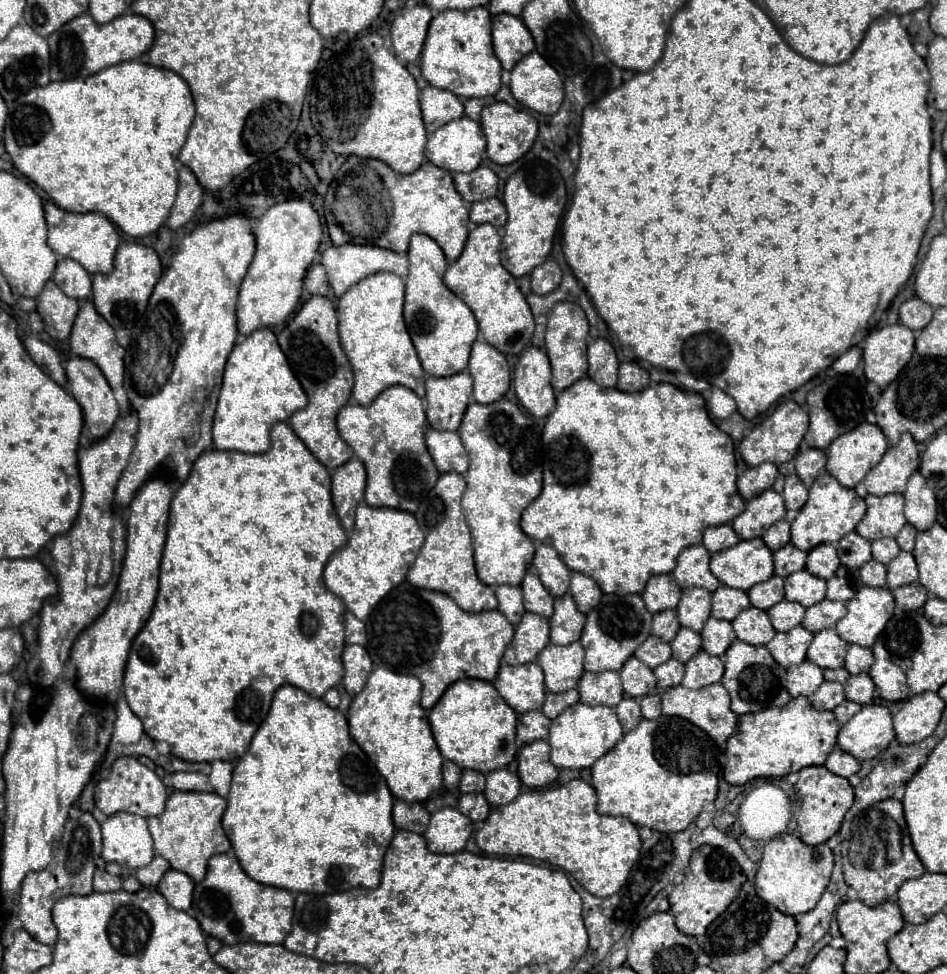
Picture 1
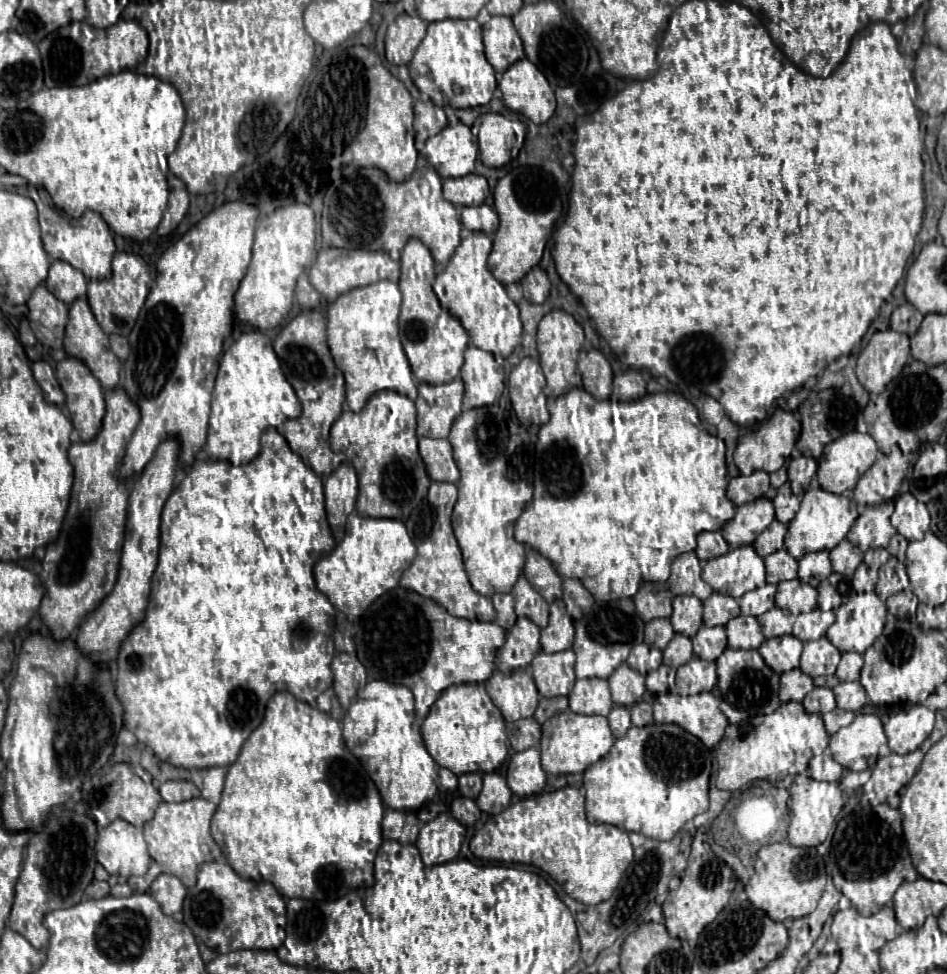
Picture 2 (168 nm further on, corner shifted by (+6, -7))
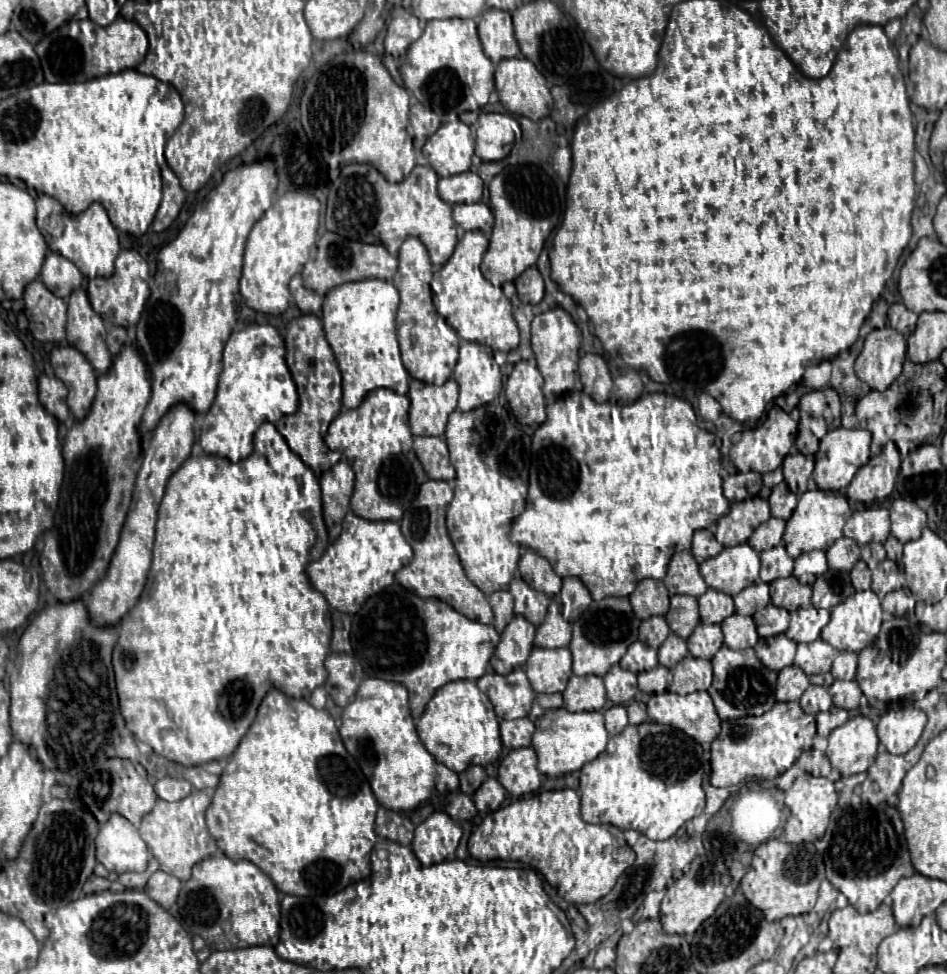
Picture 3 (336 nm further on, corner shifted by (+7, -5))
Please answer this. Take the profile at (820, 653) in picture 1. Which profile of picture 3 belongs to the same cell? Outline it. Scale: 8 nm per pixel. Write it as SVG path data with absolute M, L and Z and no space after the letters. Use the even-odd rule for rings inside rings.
M816 639L816 643L798 643L794 665L798 665L806 675L828 673L834 657L836 649L826 641Z

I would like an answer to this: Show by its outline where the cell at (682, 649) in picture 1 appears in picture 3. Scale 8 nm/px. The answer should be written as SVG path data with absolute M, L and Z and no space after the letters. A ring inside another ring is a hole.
M670 633L668 639L662 643L662 647L658 649L658 663L672 669L680 659L684 659L688 655L688 645L686 639Z

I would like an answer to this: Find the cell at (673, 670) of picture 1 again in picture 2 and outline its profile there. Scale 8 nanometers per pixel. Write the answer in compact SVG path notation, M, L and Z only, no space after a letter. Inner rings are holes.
M661 665L659 669L655 669L653 673L647 675L645 687L647 687L647 691L651 693L662 694L675 685L675 677L675 670L667 667L667 665Z

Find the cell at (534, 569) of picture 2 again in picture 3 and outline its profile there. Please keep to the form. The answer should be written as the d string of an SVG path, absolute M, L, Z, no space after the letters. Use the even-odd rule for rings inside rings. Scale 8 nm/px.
M528 549L522 557L520 557L520 575L522 579L536 591L546 593L548 597L556 597L562 589L562 579L554 573L554 569L550 567L550 563L540 557L536 551Z

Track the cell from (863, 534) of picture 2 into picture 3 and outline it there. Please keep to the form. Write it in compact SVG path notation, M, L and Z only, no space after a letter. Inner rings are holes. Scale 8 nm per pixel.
M870 507L864 511L856 511L844 525L844 537L854 539L858 545L884 543L888 535L890 535L890 519L888 509L884 507Z

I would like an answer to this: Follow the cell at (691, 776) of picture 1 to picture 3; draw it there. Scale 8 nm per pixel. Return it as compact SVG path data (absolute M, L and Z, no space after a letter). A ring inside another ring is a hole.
M644 721L640 725L628 725L620 735L608 741L604 753L594 761L586 763L580 773L582 791L582 819L586 823L610 823L620 829L634 829L648 839L668 839L678 827L688 819L704 811L704 789L702 789L702 761L698 767L698 753L702 757L702 747L688 737L684 731L670 725Z

